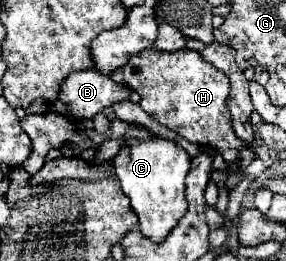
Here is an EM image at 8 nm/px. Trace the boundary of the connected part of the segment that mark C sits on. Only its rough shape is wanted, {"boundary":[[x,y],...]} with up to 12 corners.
{"boundary":[[125,138],[113,158],[139,230],[165,240],[187,212],[191,156]]}

